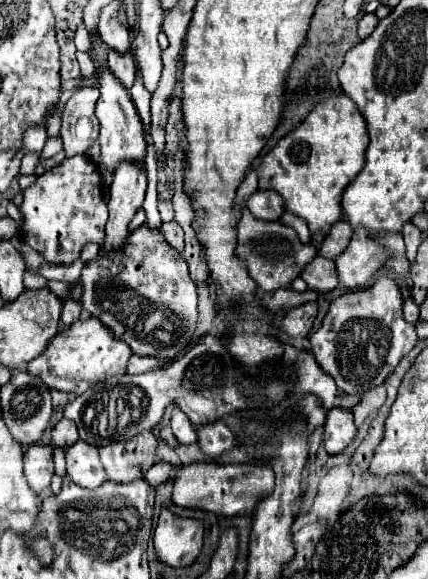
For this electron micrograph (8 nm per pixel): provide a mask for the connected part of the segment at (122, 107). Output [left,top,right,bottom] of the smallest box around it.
[89,33,145,171]

